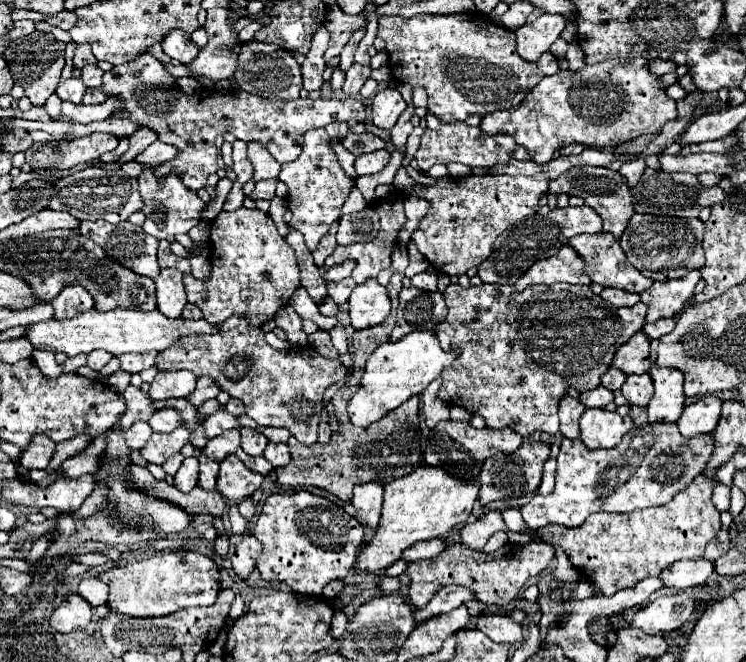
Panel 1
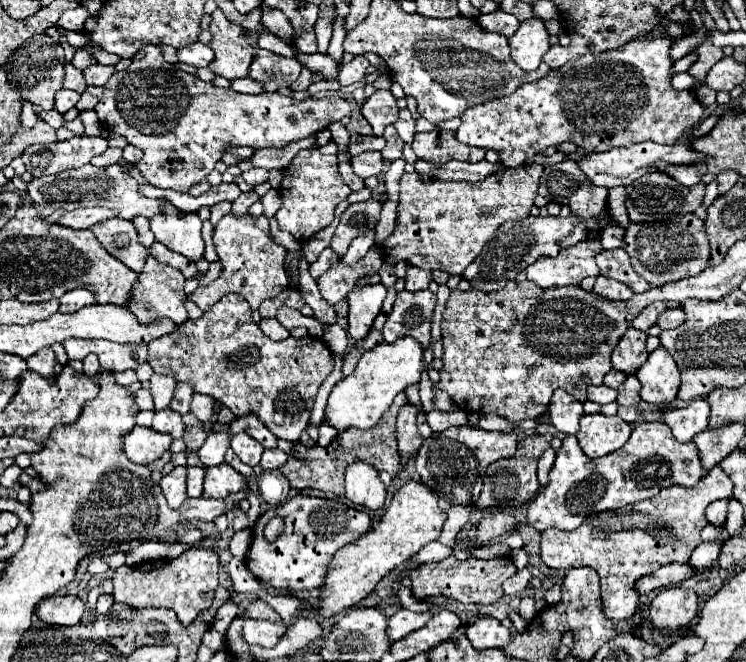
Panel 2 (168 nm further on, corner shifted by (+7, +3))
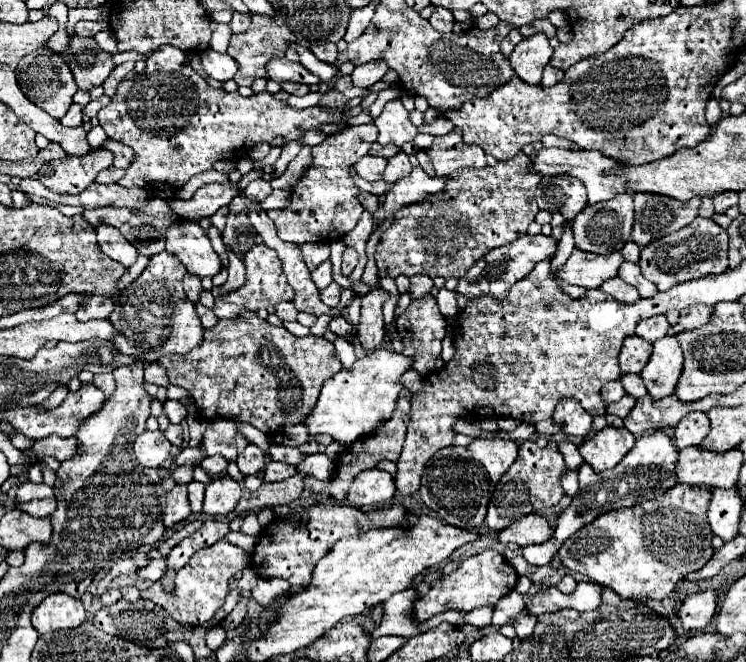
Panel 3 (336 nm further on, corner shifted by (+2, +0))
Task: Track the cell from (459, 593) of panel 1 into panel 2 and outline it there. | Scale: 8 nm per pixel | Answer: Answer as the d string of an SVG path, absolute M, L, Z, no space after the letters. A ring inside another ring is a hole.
M400 608L394 616L390 616L390 638L400 640L406 634L422 628L430 618L432 618L432 610L426 610L426 612L418 614L418 612Z

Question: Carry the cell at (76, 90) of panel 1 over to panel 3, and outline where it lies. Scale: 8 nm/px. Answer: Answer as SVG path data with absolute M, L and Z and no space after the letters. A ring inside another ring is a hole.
M71 105L71 109L67 111L67 115L61 119L61 123L65 125L65 127L77 127L77 125L81 125L83 123L83 113L81 113L81 105ZM79 117L81 117L81 121L79 121Z

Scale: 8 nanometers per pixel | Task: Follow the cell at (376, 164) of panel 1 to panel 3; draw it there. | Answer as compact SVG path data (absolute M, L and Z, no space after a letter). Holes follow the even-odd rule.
M365 155L355 163L355 173L361 179L367 179L367 181L379 181L381 175L383 175L385 165L387 165L387 159L383 159L383 157Z

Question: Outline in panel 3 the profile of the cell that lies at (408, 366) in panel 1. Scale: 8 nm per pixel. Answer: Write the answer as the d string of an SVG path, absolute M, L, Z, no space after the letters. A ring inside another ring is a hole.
M375 349L363 359L357 359L349 369L343 369L323 383L315 409L303 419L309 435L327 433L341 445L349 445L371 433L381 419L389 419L401 391L399 377L411 367L411 359L387 349Z

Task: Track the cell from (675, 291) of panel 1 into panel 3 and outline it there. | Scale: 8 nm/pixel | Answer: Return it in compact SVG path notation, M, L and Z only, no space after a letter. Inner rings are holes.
M657 315L657 317L651 317L651 319L645 319L637 325L637 335L645 341L657 341L661 337L667 335L667 329L669 329L669 323L665 319L665 315Z

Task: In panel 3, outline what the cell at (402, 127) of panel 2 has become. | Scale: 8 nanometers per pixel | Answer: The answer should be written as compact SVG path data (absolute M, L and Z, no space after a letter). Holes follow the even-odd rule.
M439 116L434 121L434 124L421 126L419 127L419 131L436 137L446 135L447 133L452 131L454 127L455 126L453 125L453 123L451 123L451 121L449 121L449 119Z

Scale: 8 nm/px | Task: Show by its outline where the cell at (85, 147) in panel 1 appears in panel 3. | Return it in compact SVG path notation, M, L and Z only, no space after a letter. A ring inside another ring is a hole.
M99 149L89 153L87 157L63 157L59 161L49 161L39 171L39 181L55 191L55 193L69 193L75 195L89 187L97 173L109 169L113 165L111 153Z

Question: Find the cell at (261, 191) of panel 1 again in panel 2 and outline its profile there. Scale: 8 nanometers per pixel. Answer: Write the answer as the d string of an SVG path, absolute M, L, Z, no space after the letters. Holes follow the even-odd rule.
M246 190L246 192L242 192L242 194L232 202L232 212L234 212L236 216L242 216L242 214L248 212L250 204L256 202L256 200L258 200L258 194L256 194L254 190Z

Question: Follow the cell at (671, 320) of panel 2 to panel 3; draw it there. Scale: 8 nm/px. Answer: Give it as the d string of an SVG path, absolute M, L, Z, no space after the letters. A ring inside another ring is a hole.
M695 305L691 309L683 309L681 311L681 317L679 317L679 323L683 325L683 329L697 329L697 327L703 327L705 323L709 323L713 315L713 307L709 305Z

